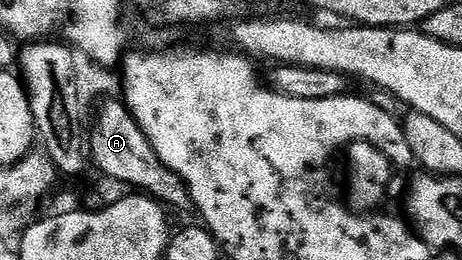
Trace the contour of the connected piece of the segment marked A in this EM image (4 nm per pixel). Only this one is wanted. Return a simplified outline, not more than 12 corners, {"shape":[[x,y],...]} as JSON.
{"shape":[[99,102],[90,161],[112,181],[192,213],[186,183],[131,108]]}

